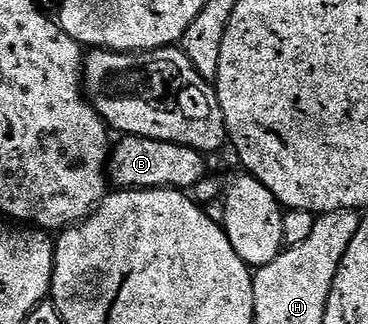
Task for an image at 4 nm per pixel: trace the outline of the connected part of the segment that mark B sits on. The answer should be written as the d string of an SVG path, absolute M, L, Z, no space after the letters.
M146 137L120 138L121 142L112 146L107 166L107 177L118 190L123 189L180 189L193 191L205 177L206 154L200 153L192 145L167 143Z

